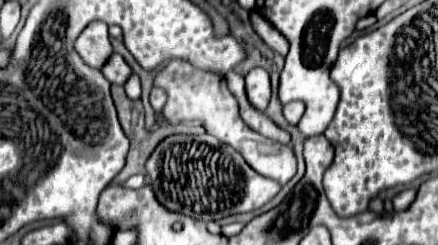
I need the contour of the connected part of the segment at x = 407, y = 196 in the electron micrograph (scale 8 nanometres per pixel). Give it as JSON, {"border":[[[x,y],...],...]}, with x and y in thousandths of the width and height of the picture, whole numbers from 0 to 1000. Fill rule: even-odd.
{"border":[[[925,771],[920,788],[911,788],[911,796],[897,812],[902,861],[929,861],[929,853],[938,845],[938,829],[947,820],[947,796],[952,796],[947,771]]]}

